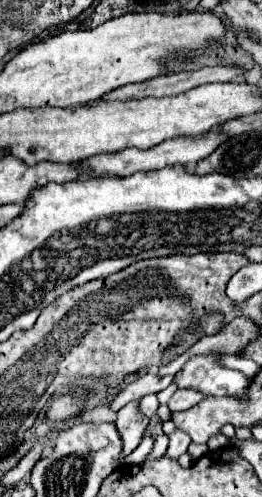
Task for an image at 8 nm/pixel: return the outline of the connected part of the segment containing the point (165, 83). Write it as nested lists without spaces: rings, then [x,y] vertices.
[[[212,66],[212,68],[200,68],[194,72],[178,72],[178,74],[166,74],[148,82],[140,84],[128,84],[122,88],[112,90],[102,100],[142,100],[142,98],[164,98],[164,96],[176,96],[190,88],[196,88],[200,84],[210,82],[234,82],[244,80],[246,70],[240,66]]]

